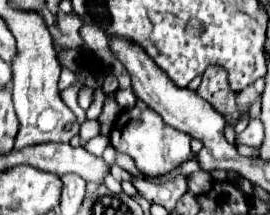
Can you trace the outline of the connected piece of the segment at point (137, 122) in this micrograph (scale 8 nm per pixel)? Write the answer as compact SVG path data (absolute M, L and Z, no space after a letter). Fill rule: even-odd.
M140 100L132 110L124 110L120 114L118 122L114 124L114 128L110 132L112 146L116 150L128 154L136 162L136 168L146 176L166 174L166 172L178 168L180 164L192 160L194 152L190 148L190 140L192 140L190 134L168 126L158 112L154 112L150 106L142 104Z

